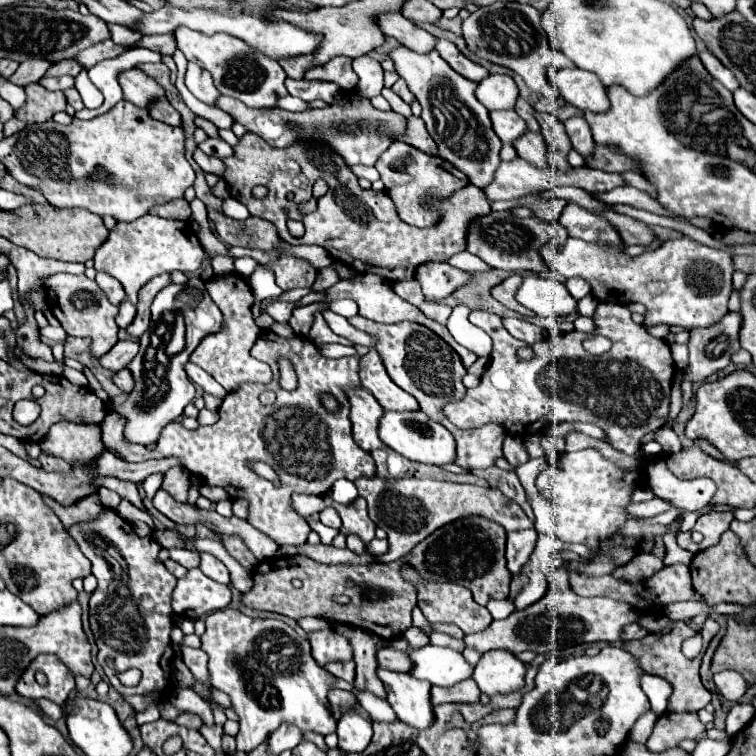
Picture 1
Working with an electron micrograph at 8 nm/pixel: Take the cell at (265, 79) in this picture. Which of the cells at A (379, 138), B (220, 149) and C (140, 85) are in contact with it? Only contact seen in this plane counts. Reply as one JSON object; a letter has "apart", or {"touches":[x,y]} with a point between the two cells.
{"A":{"touches":[254,107]},"B":"apart","C":"apart"}

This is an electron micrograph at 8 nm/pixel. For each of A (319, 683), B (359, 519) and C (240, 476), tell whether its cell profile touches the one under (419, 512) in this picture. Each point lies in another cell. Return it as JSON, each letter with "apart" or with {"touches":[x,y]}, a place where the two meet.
{"A":"apart","B":{"touches":[367,511]},"C":{"touches":[364,476]}}

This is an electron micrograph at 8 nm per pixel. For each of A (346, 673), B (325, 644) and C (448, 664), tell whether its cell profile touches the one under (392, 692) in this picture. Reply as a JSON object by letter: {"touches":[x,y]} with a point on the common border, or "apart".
{"A":"apart","B":"apart","C":{"touches":[421,678]}}

